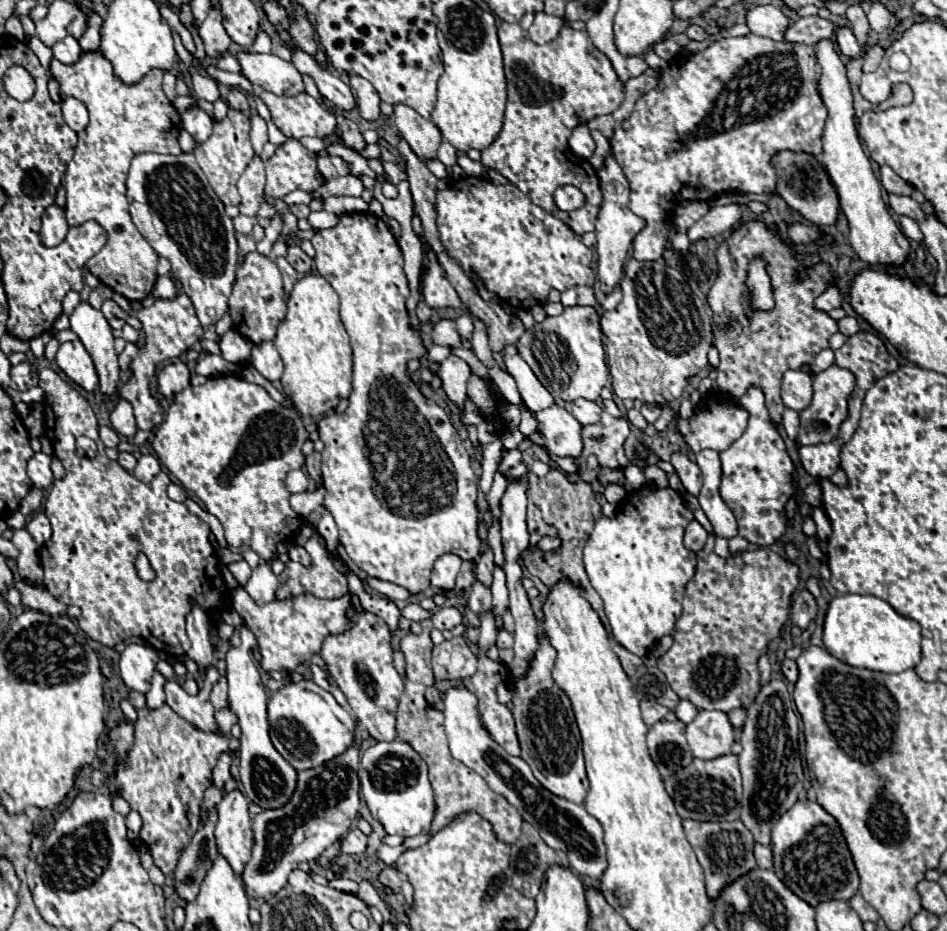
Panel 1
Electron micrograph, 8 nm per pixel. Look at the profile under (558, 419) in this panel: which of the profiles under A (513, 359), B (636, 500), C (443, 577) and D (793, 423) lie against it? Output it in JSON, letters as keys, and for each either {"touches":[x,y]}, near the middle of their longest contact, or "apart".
{"A":{"touches":[544,408]},"B":"apart","C":"apart","D":"apart"}

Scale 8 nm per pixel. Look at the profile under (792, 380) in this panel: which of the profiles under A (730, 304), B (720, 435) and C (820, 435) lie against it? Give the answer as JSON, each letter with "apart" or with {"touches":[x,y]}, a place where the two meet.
{"A":{"touches":[780,384]},"B":"apart","C":{"touches":[812,395]}}

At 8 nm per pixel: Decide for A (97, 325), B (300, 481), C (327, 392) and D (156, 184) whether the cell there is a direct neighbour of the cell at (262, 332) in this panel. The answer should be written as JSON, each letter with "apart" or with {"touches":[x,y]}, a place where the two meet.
{"A":"apart","B":"apart","C":{"touches":[282,318]},"D":{"touches":[232,285]}}

